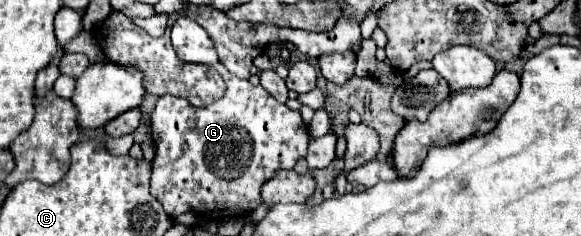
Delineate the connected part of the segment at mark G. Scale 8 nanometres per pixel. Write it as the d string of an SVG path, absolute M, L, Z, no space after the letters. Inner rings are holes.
M180 16L172 26L172 46L182 62L188 64L204 64L214 68L226 82L226 94L206 108L196 108L188 104L188 100L176 96L160 96L154 110L152 110L152 138L156 146L156 156L152 162L152 178L150 178L150 192L152 196L164 206L164 212L170 218L176 218L182 212L196 212L196 214L210 214L218 218L232 218L240 214L250 214L260 206L260 188L270 174L284 168L294 168L298 158L306 156L308 148L308 128L300 118L300 112L290 110L286 104L272 98L260 84L254 86L248 80L242 80L220 64L212 40L206 30L192 18ZM244 144L250 144L250 156L244 160L240 158L240 150Z

